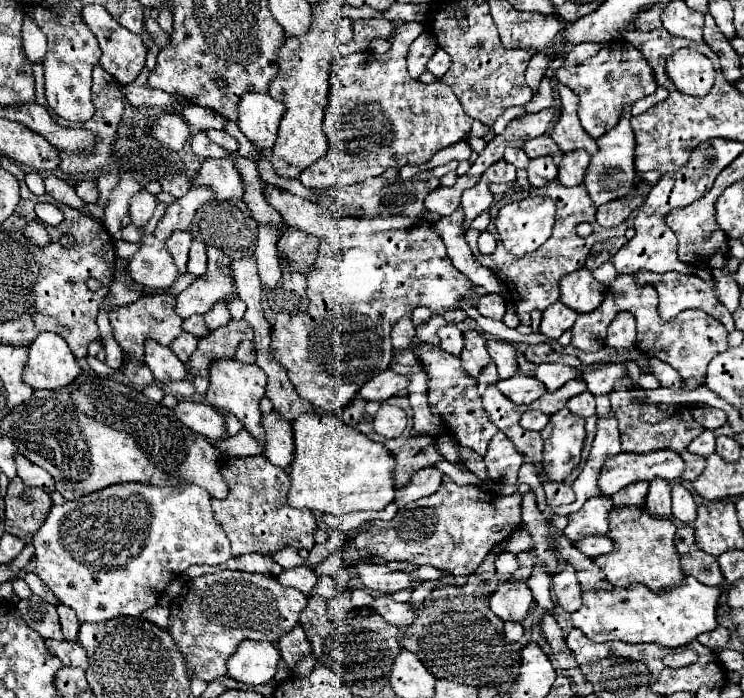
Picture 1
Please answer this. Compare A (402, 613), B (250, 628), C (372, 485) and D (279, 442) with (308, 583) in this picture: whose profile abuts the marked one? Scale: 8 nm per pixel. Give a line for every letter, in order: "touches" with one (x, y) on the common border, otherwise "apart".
A: apart
B: touches (291, 586)
C: apart
D: apart

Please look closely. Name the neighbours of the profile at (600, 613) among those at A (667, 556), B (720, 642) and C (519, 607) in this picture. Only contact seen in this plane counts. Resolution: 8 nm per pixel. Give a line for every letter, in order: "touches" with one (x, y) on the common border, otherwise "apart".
A: touches (649, 587)
B: touches (706, 631)
C: apart

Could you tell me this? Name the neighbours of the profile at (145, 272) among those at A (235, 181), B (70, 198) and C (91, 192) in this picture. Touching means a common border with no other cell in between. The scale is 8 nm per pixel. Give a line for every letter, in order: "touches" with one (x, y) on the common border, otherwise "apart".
A: apart
B: apart
C: apart

